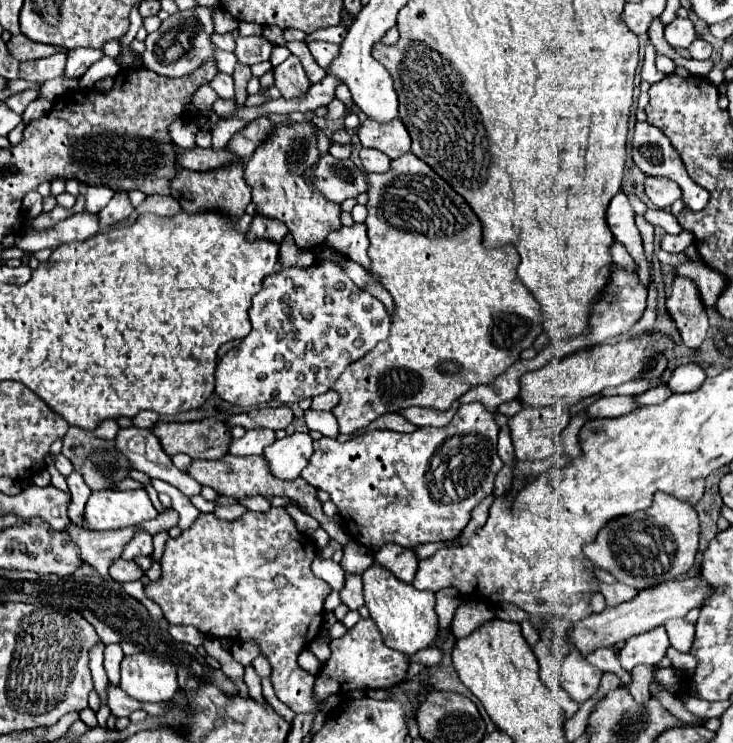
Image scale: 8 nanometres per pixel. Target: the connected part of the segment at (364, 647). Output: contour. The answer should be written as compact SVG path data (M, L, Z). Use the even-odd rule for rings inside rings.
M371 618L359 620L351 630L345 632L339 640L331 640L331 658L321 666L315 680L315 702L325 702L333 694L347 694L353 690L371 690L371 688L393 688L407 678L409 656L399 654L385 646L379 628Z

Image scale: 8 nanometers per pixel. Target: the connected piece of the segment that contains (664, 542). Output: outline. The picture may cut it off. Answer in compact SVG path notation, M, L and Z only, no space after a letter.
M655 494L653 504L645 512L635 512L623 518L617 518L615 522L609 522L601 532L599 538L583 548L585 556L597 564L599 568L611 572L619 582L635 586L639 590L647 586L655 586L667 580L675 580L683 576L695 562L697 554L697 542L699 542L699 518L693 506L679 502L677 498L671 498L667 494Z

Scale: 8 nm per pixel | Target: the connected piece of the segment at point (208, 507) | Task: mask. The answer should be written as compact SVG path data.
M201 494L199 496L191 496L191 504L199 510L199 512L213 512L217 508L217 500L205 500Z

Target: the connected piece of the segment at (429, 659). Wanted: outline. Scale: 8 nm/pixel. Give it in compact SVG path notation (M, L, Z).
M429 646L429 648L419 650L417 654L413 654L411 662L421 662L425 666L433 666L433 664L441 662L441 656L443 656L443 652L437 646Z

